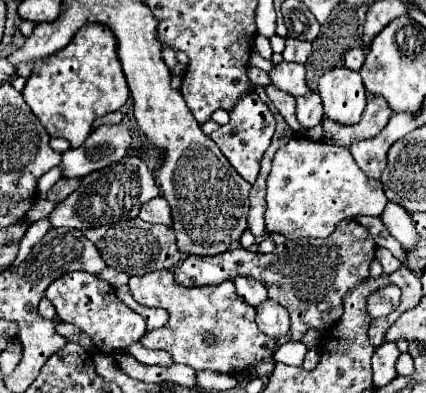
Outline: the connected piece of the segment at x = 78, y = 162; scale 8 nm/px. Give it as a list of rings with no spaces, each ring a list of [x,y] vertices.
[[[124,124],[100,126],[78,148],[70,148],[62,154],[60,168],[66,178],[82,178],[98,168],[118,162],[126,156],[132,142],[130,130]]]

